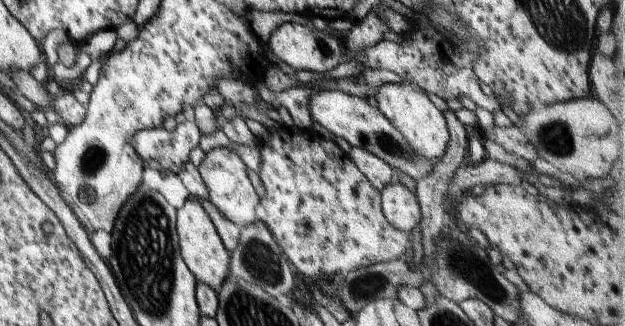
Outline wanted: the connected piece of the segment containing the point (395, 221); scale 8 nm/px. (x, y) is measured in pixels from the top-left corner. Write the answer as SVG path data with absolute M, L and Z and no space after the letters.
M389 183L381 192L382 213L389 225L413 232L420 224L421 209L416 195L401 183Z

